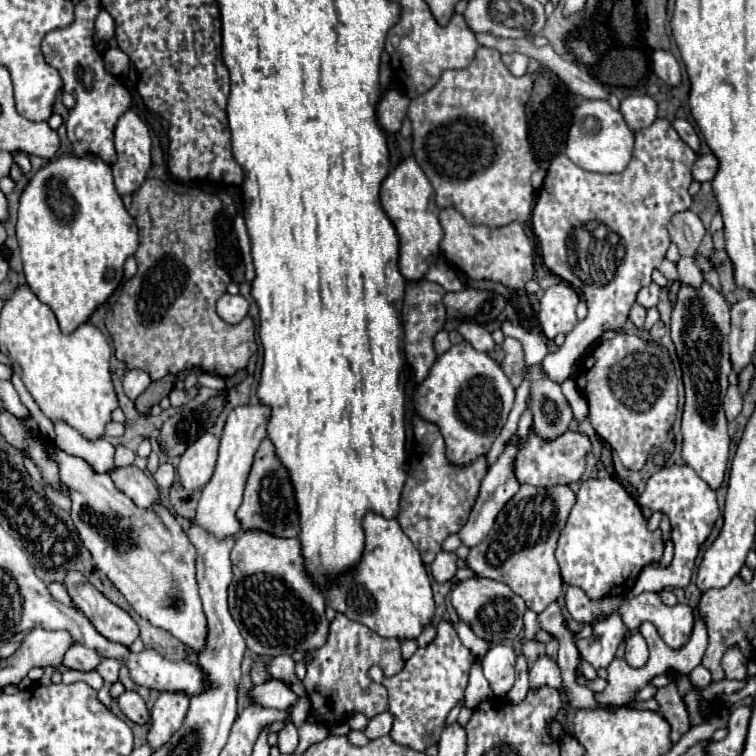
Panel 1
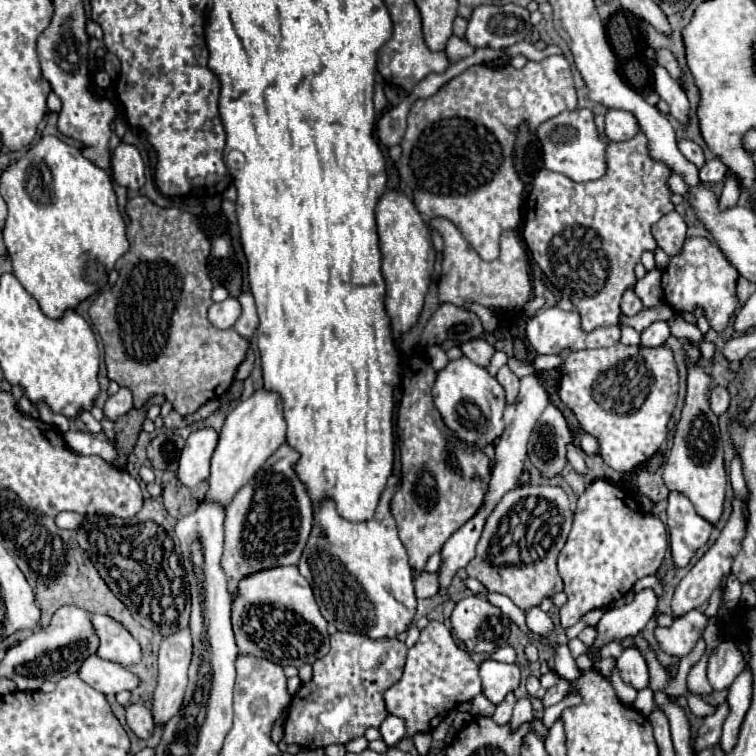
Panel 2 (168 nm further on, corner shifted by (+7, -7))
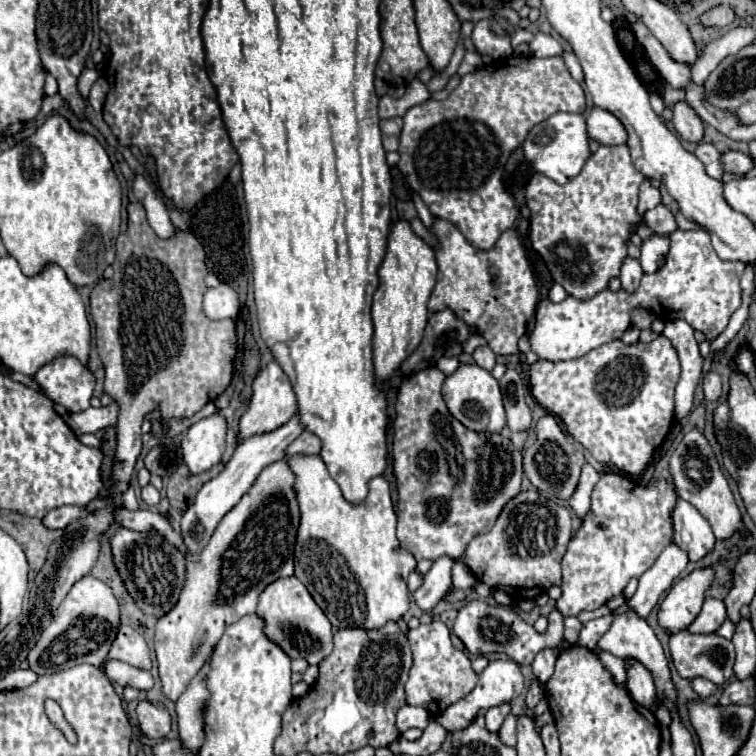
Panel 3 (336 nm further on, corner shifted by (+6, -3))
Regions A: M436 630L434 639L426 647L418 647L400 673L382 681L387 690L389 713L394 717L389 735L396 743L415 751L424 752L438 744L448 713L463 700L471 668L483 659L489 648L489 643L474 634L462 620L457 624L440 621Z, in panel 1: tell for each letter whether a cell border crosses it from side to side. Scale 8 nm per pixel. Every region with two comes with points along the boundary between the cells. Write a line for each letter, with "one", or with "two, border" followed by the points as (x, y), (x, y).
A: two, border (455, 624), (454, 627), (459, 640), (478, 662)

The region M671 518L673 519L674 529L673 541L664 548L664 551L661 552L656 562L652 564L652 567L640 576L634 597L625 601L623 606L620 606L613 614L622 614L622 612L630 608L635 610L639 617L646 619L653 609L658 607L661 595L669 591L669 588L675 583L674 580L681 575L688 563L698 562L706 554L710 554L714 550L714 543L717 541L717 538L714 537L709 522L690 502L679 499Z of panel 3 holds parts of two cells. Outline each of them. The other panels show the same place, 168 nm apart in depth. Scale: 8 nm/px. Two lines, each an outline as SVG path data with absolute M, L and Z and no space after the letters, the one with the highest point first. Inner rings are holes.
M679 499L671 518L673 519L674 529L673 542L687 552L689 562L698 562L706 554L710 554L714 550L714 543L717 541L717 538L714 537L709 522L706 521L706 518L690 502Z
M673 541L669 543L652 567L638 579L634 597L625 601L613 614L622 614L630 608L635 610L639 617L646 619L653 609L658 607L661 595L669 591L688 563L687 552Z

